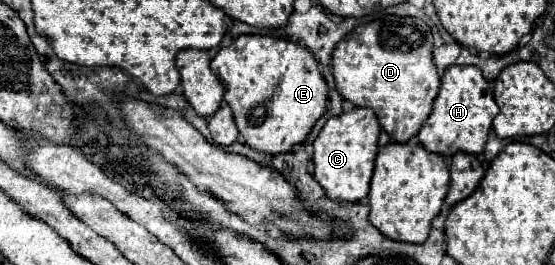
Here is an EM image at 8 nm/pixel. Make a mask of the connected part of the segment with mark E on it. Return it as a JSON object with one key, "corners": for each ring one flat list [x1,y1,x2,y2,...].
{"corners":[[239,35,229,47,221,47,211,59,211,71,219,77,225,89,225,101,233,111,237,129,247,145,257,151,277,155,291,151,293,145,303,143,315,121,325,113,327,83,317,69,315,57,289,39,277,39,267,35]]}

